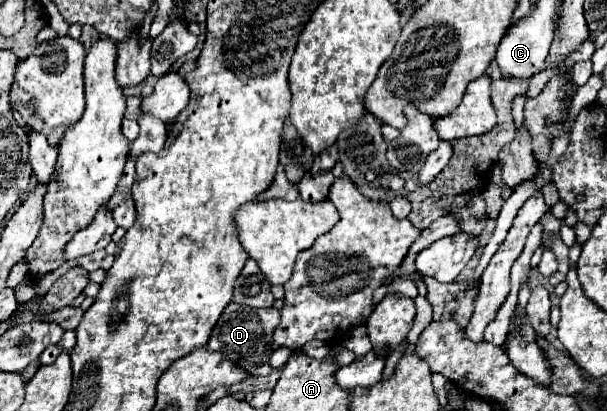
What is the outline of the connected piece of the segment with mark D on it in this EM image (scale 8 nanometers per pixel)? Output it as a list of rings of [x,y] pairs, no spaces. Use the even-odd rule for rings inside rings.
[[[230,303],[224,313],[220,315],[218,323],[212,329],[212,335],[206,343],[206,349],[222,353],[228,361],[244,369],[248,375],[252,373],[254,377],[266,379],[272,373],[270,367],[270,355],[272,355],[272,333],[280,323],[280,313],[270,307],[270,309],[254,309],[248,305],[238,305]]]

